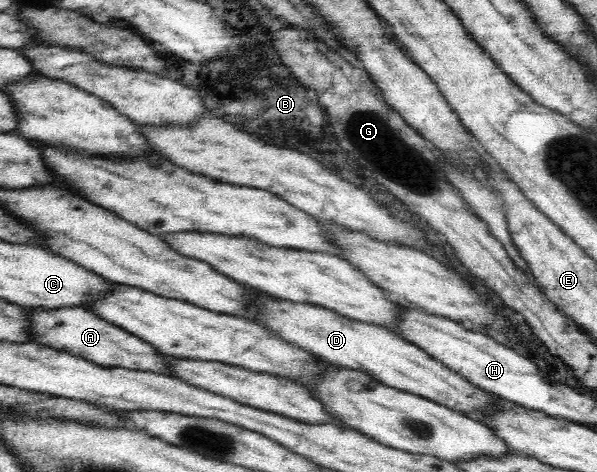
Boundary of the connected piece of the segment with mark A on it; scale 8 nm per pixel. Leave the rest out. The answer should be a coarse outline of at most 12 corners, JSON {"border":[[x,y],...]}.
{"border":[[28,308],[38,344],[176,378],[152,344],[83,308]]}

